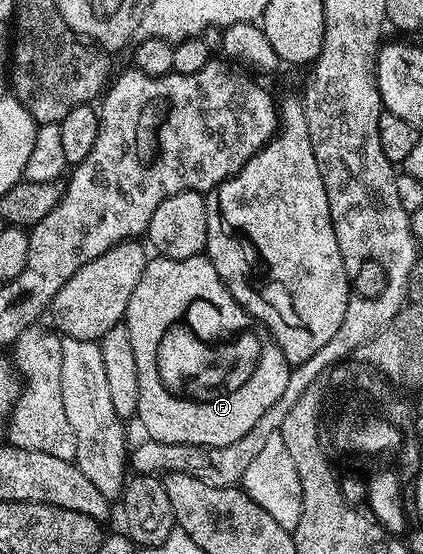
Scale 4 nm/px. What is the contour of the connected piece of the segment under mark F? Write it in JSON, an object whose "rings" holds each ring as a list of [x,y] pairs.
{"rings":[[[161,255],[147,260],[144,271],[140,275],[140,283],[136,283],[136,291],[132,291],[132,299],[126,308],[124,324],[132,339],[132,355],[136,355],[136,375],[140,375],[140,403],[136,414],[146,428],[145,436],[160,443],[184,443],[185,445],[202,445],[205,449],[212,447],[228,447],[228,443],[236,443],[236,439],[244,439],[252,427],[256,427],[260,415],[280,399],[284,387],[288,387],[291,365],[286,362],[282,349],[273,337],[247,313],[237,299],[228,291],[228,287],[220,279],[216,267],[209,257],[199,255],[188,259],[168,259]]]}

